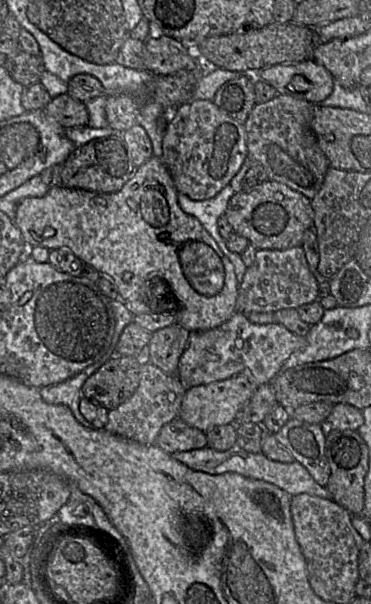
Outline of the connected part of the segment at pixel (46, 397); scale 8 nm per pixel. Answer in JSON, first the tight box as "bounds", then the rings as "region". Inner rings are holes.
{"bounds":[39,362,102,428],"region":[[[96,362],[63,382],[39,388],[41,398],[49,404],[65,405],[71,410],[76,420],[82,426],[93,428],[92,424],[89,423],[89,421],[87,421],[81,414],[79,410],[79,402],[82,398],[81,388],[84,382],[101,365],[102,362]]]}

